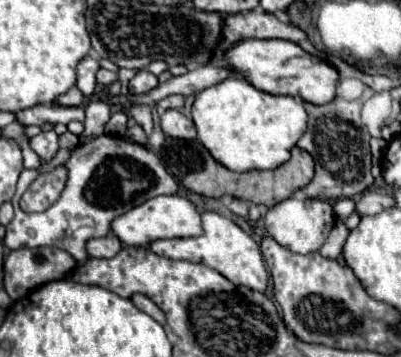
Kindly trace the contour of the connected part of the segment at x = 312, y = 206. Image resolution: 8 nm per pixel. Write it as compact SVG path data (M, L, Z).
M293 197L277 203L275 207L271 207L265 215L265 229L267 233L281 243L283 247L291 249L293 253L311 253L311 251L319 251L321 245L325 243L329 231L335 225L335 215L331 209L331 203L321 201L321 199L305 199L305 201L297 201Z

